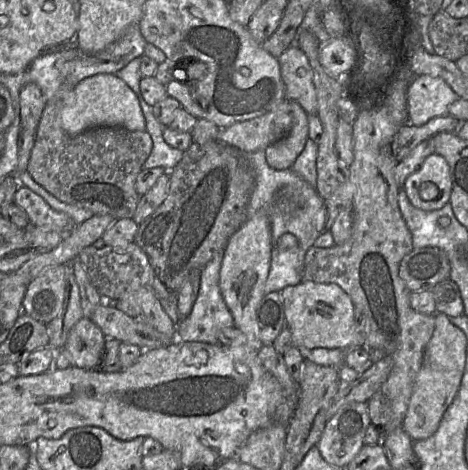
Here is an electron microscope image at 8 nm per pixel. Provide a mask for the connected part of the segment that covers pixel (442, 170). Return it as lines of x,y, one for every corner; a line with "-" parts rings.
438,154
428,156
420,169
406,179
402,189
416,208
441,209
449,202
452,189
448,163

